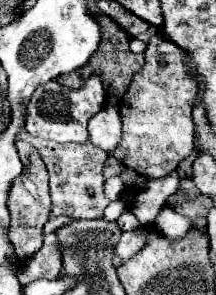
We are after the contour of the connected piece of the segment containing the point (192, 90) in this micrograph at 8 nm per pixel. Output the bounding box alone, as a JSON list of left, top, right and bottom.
[111,36,197,178]

